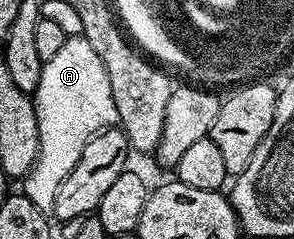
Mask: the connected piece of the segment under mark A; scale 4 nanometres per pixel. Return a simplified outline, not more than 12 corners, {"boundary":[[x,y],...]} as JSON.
{"boundary":[[88,39],[35,92],[41,144],[23,194],[49,213],[87,141],[118,122]]}

